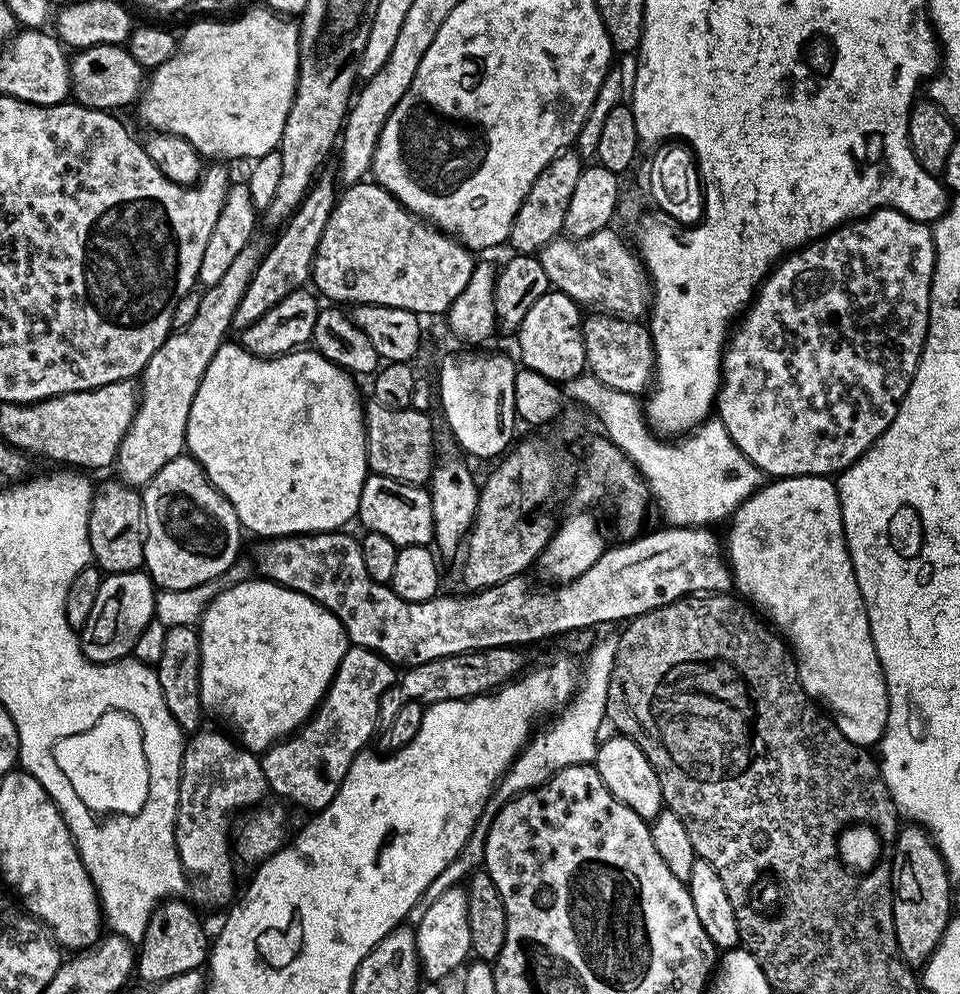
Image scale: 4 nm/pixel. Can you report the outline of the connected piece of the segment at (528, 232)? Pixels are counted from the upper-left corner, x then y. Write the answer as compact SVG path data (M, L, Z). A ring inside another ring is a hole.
M565 150L546 165L542 174L538 174L534 186L530 186L512 223L510 244L516 247L517 253L539 253L541 248L546 247L550 241L557 239L564 232L564 219L570 194L574 194L574 186L578 183L585 166L585 161L575 151Z

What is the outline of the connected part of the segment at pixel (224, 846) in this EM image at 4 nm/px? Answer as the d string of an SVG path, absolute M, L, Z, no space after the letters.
M204 731L189 735L184 746L176 814L176 845L178 858L184 867L184 879L188 881L187 895L191 903L201 909L223 909L231 905L237 895L236 868L232 865L234 844L230 839L232 815L257 807L265 799L263 796L269 795L270 789L257 753L248 751L231 735Z

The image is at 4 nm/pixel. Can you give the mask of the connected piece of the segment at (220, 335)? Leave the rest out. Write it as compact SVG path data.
M259 243L247 244L234 258L230 270L222 274L222 279L207 285L200 292L201 301L195 317L182 329L173 330L154 350L150 362L146 362L144 371L138 377L138 403L136 413L116 451L115 475L120 483L131 488L143 489L174 458L182 455L186 448L186 422L190 418L190 406L210 358L229 339L234 310L246 294L246 286L260 264L262 248Z

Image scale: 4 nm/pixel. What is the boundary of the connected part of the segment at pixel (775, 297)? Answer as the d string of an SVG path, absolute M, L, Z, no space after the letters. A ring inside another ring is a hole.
M879 208L869 216L842 224L827 236L821 236L819 240L789 252L772 269L743 313L738 327L731 333L724 349L720 390L714 405L718 418L726 426L738 450L742 450L742 454L746 454L746 458L750 458L750 462L754 462L754 466L758 466L765 477L831 477L833 474L839 474L850 467L867 448L872 447L879 436L890 427L894 422L894 414L898 414L902 398L906 398L906 390L914 378L924 349L924 340L928 336L928 307L935 265L936 247L932 241L931 227L911 220L906 214L895 212L892 208Z

